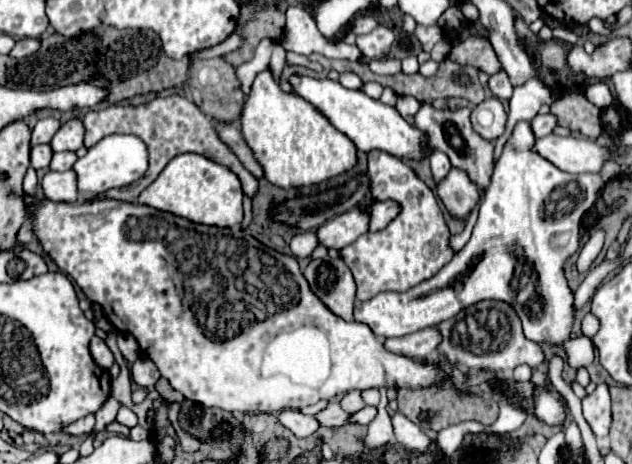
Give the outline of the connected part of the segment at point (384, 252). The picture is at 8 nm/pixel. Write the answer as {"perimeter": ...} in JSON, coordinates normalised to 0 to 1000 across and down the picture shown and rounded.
{"perimeter":[[[584,323],[581,349],[587,422],[593,431],[628,431],[638,453],[609,496],[581,500],[540,539],[540,552],[565,608],[568,647],[587,647],[600,629],[612,625],[641,629],[691,591],[691,582],[717,556],[710,534],[710,491],[701,474],[688,418],[672,401],[672,392],[660,384],[660,375],[634,341],[606,323]]]}

